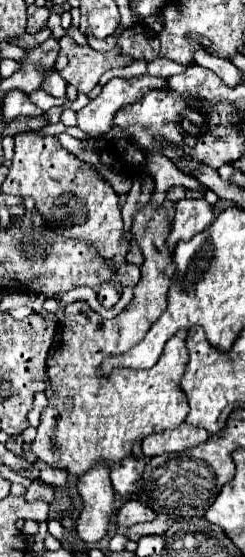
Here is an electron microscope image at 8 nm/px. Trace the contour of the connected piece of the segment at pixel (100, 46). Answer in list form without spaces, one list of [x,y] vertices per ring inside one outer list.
[[[114,34],[114,36],[108,36],[108,38],[104,38],[104,40],[88,38],[88,46],[90,46],[92,50],[96,50],[96,52],[106,52],[106,50],[112,50],[112,46],[116,46],[116,42],[118,42],[118,36],[116,36],[116,34]]]

